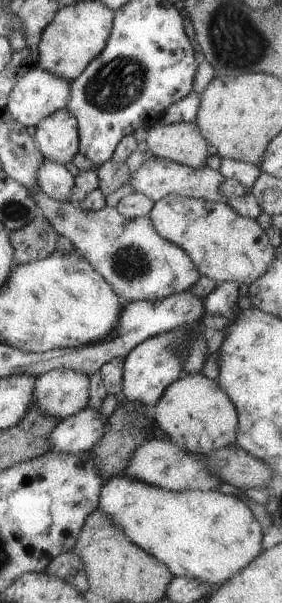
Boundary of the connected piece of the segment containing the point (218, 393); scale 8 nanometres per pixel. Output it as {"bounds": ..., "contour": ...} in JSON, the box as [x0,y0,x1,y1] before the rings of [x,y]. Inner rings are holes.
{"bounds":[152,373,239,454],"contour":[[[203,373],[183,374],[165,391],[152,411],[152,421],[162,433],[168,435],[171,442],[192,454],[208,454],[235,443],[239,423],[237,410],[228,395],[220,389],[216,380],[210,380]]]}

